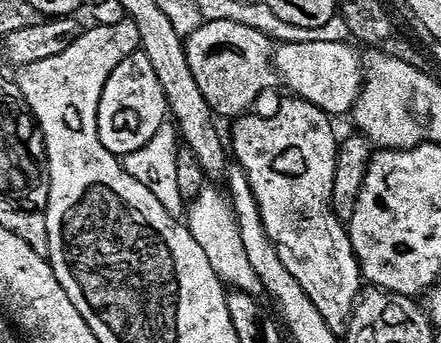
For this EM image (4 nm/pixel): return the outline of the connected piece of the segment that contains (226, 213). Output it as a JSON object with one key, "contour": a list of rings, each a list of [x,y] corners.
{"contour":[[[205,186],[190,201],[186,208],[188,229],[190,234],[194,234],[194,242],[202,246],[210,266],[214,266],[214,274],[218,274],[218,278],[224,281],[225,285],[231,286],[235,291],[259,297],[263,293],[260,278],[254,272],[253,264],[249,261],[245,247],[242,246],[238,222],[229,203],[229,197],[221,189],[220,192],[216,186]]]}

